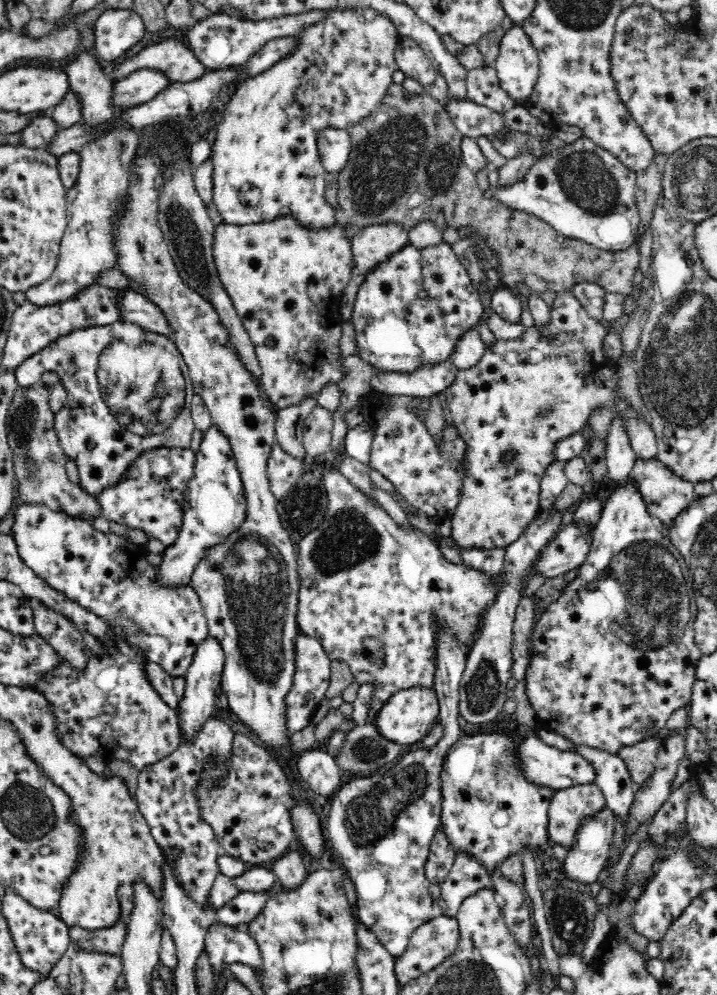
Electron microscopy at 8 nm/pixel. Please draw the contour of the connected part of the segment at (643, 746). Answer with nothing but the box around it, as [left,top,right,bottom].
[616,739,658,786]

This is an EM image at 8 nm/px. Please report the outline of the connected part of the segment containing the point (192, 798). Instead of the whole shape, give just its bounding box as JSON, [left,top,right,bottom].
[134,713,233,908]

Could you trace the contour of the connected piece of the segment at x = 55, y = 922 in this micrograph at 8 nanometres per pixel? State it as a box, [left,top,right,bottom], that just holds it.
[3,884,69,973]

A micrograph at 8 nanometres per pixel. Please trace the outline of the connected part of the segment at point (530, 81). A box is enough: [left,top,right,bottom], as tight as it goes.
[492,26,539,104]

